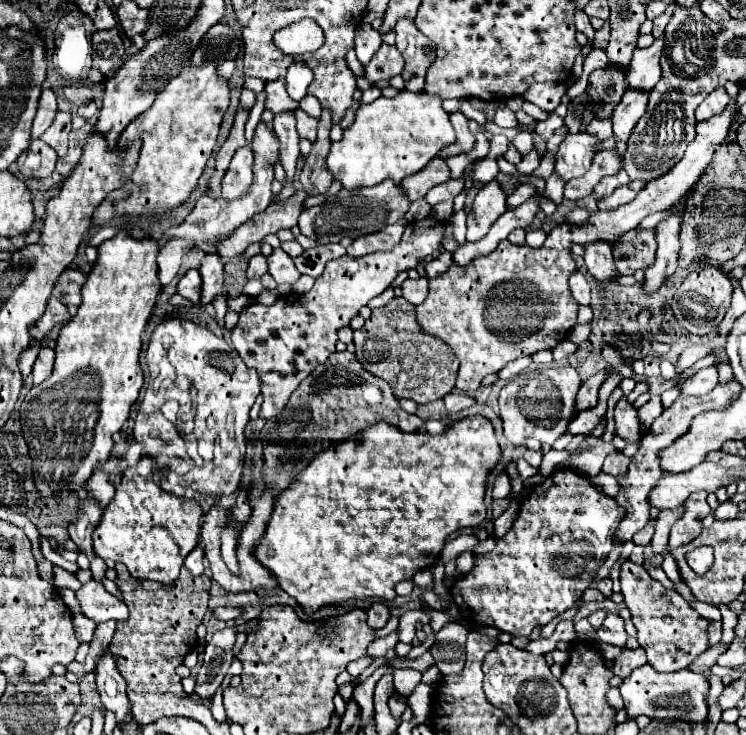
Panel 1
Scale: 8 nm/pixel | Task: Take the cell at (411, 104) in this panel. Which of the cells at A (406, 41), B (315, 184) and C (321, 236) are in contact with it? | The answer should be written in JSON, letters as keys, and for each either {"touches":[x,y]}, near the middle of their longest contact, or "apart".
{"A":{"touches":[413,91]},"B":{"touches":[326,162]},"C":{"touches":[372,186]}}

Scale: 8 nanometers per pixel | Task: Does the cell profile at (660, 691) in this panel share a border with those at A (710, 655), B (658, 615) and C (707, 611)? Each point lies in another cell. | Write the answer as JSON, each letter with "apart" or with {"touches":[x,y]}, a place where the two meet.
{"A":{"touches":[697,673]},"B":{"touches":[664,672]},"C":"apart"}

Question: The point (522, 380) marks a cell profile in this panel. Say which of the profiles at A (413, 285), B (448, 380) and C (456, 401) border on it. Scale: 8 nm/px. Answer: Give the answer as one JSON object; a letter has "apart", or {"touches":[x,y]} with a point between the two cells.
{"A":"apart","B":"apart","C":"apart"}

